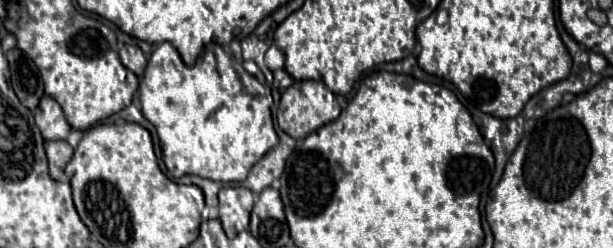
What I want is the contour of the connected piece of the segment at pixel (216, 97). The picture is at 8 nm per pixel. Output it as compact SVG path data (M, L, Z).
M161 43L149 57L143 81L139 85L141 111L149 123L155 125L161 141L161 159L173 177L199 175L223 183L241 183L249 169L279 143L273 129L271 90L249 75L237 63L229 49L209 43L193 67L187 67L171 43Z

